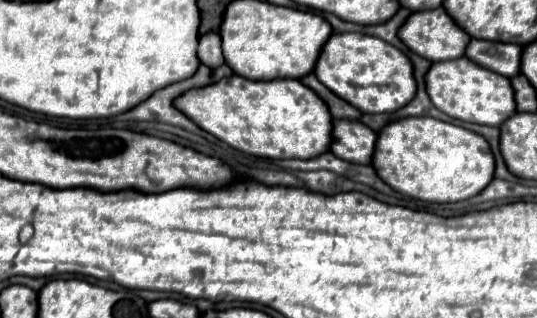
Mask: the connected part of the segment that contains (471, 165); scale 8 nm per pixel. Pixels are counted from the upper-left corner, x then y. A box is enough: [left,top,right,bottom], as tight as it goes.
[372,117,494,203]

